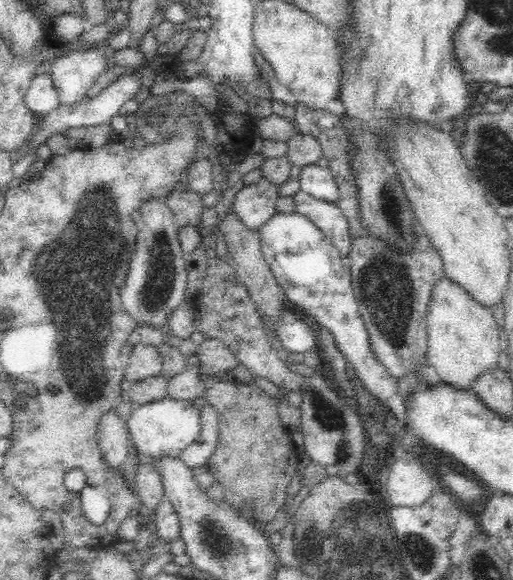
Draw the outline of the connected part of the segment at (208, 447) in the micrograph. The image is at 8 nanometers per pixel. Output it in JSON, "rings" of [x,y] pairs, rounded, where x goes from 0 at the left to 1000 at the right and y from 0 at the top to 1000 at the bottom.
{"rings":[[[402,697],[390,709],[392,724],[392,741],[390,748],[382,753],[382,759],[359,774],[359,779],[351,783],[349,791],[359,795],[370,809],[400,803],[404,798],[404,790],[413,786],[419,778],[423,766],[427,764],[427,714],[417,700]]]}

